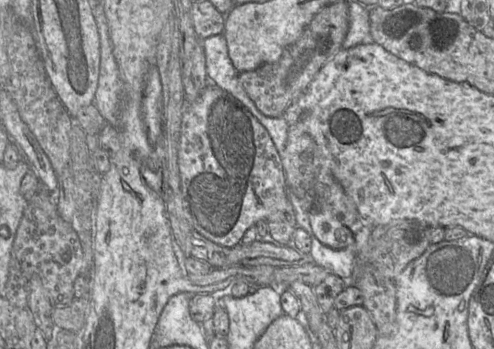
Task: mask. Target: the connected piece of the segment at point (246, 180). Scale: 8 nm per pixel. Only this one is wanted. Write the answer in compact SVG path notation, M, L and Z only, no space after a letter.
M208 75L207 84L203 88L200 95L193 102L185 102L184 100L178 146L178 168L183 201L185 203L185 208L191 220L193 229L206 239L227 248L233 248L239 245L246 230L248 230L251 226L256 225L261 220L267 220L272 213L283 206L288 198L282 159L270 134L258 121L258 119L248 110L248 108L244 106L237 98L216 85L214 82L209 82Z

